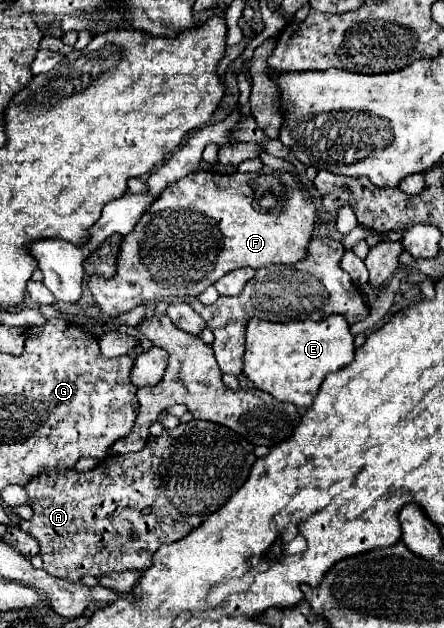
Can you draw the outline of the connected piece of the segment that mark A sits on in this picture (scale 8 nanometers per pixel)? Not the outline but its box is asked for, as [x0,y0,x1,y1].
[19,420,253,582]

